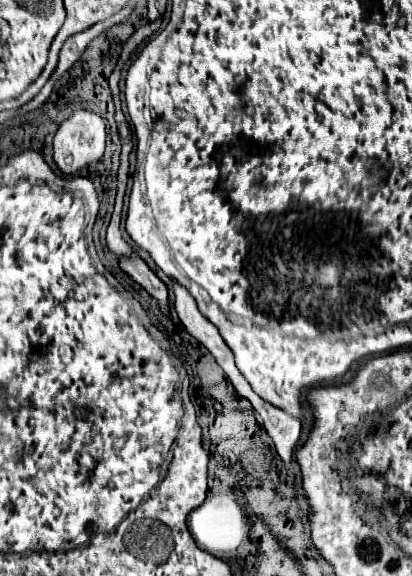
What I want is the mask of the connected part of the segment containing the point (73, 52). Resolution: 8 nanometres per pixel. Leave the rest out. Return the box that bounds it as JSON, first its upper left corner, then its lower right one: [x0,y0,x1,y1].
[49,24,97,86]

